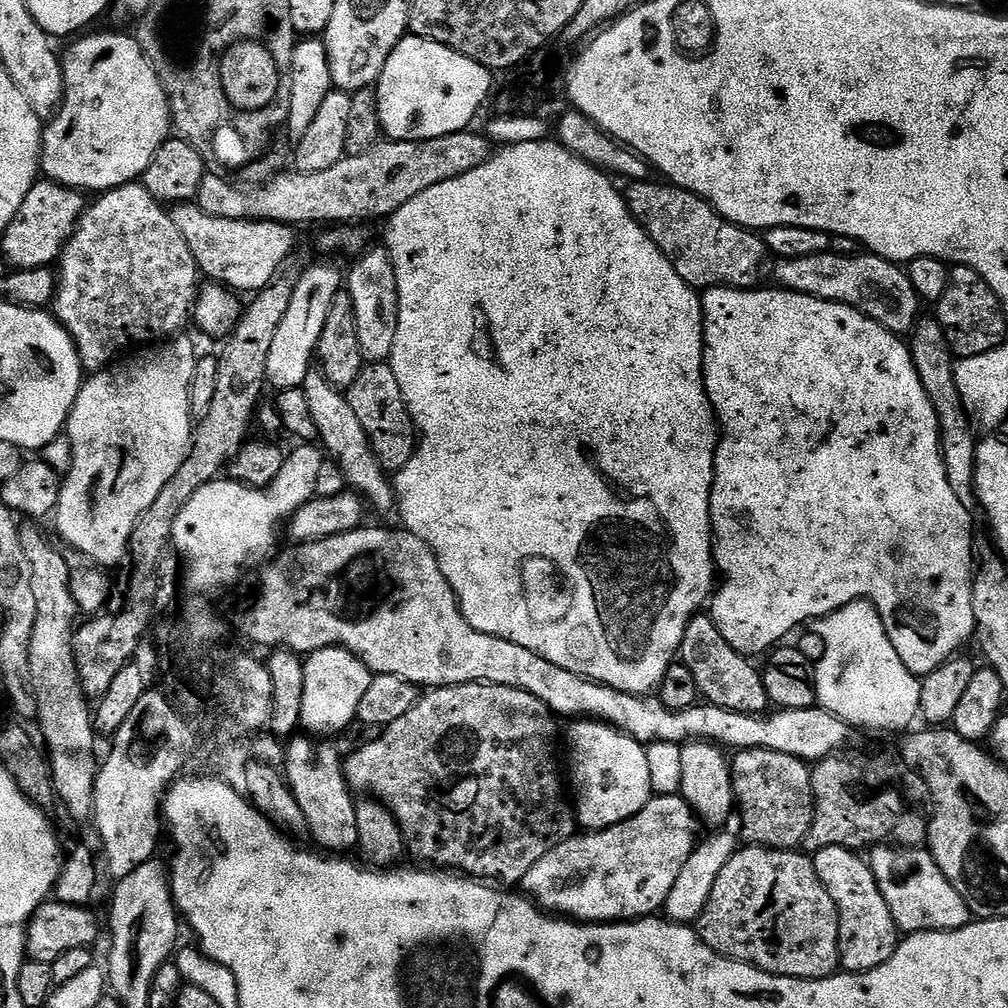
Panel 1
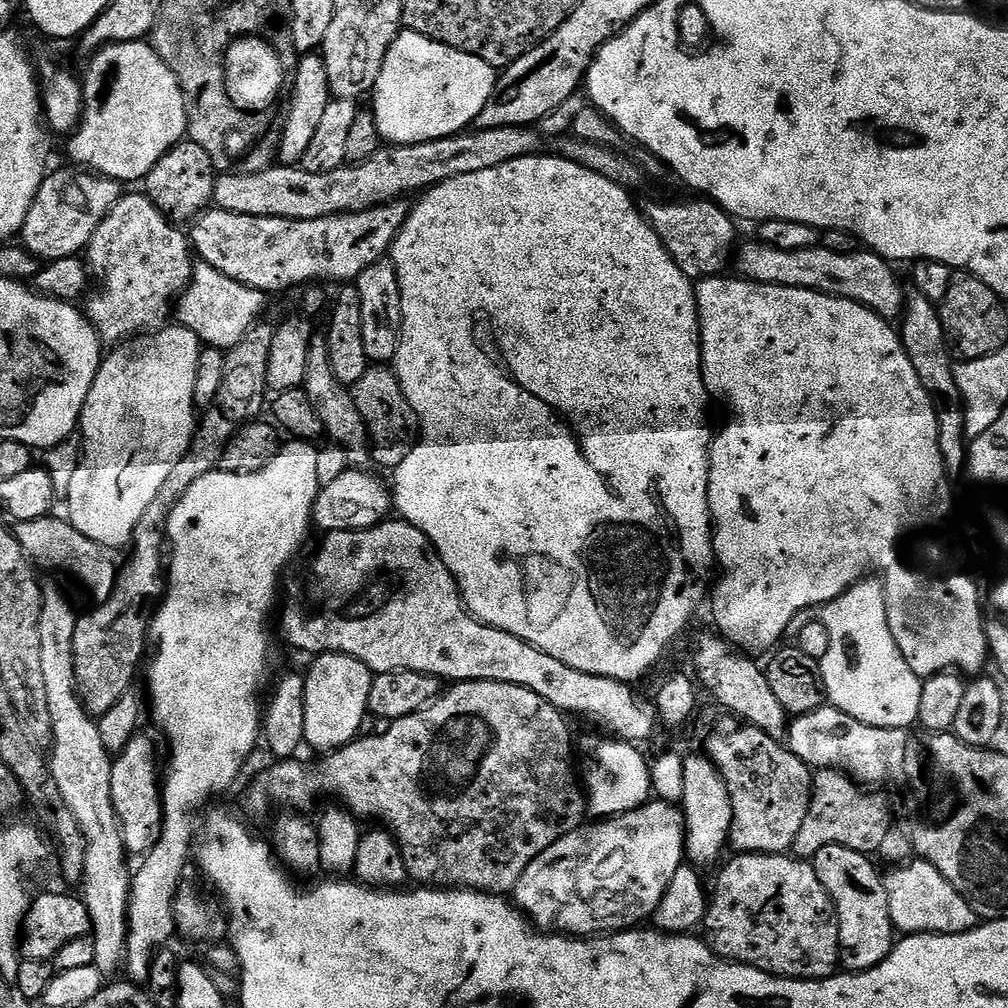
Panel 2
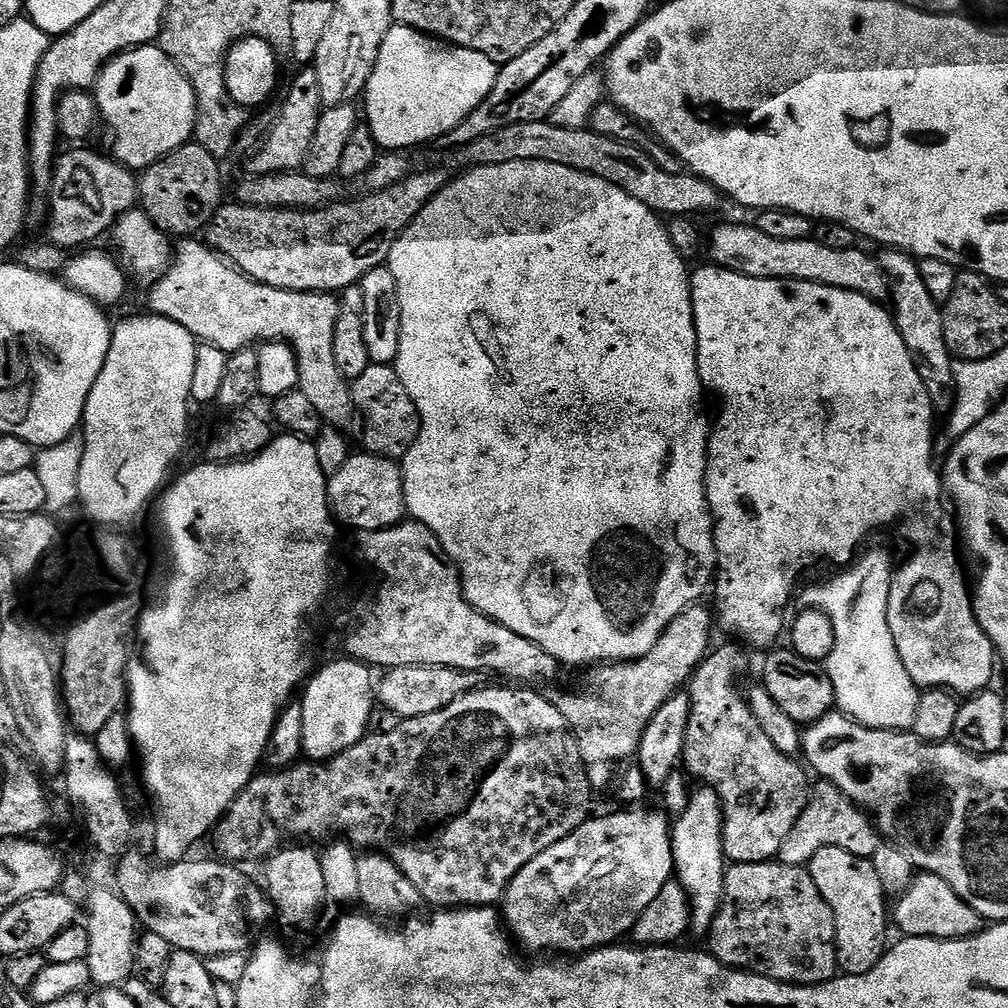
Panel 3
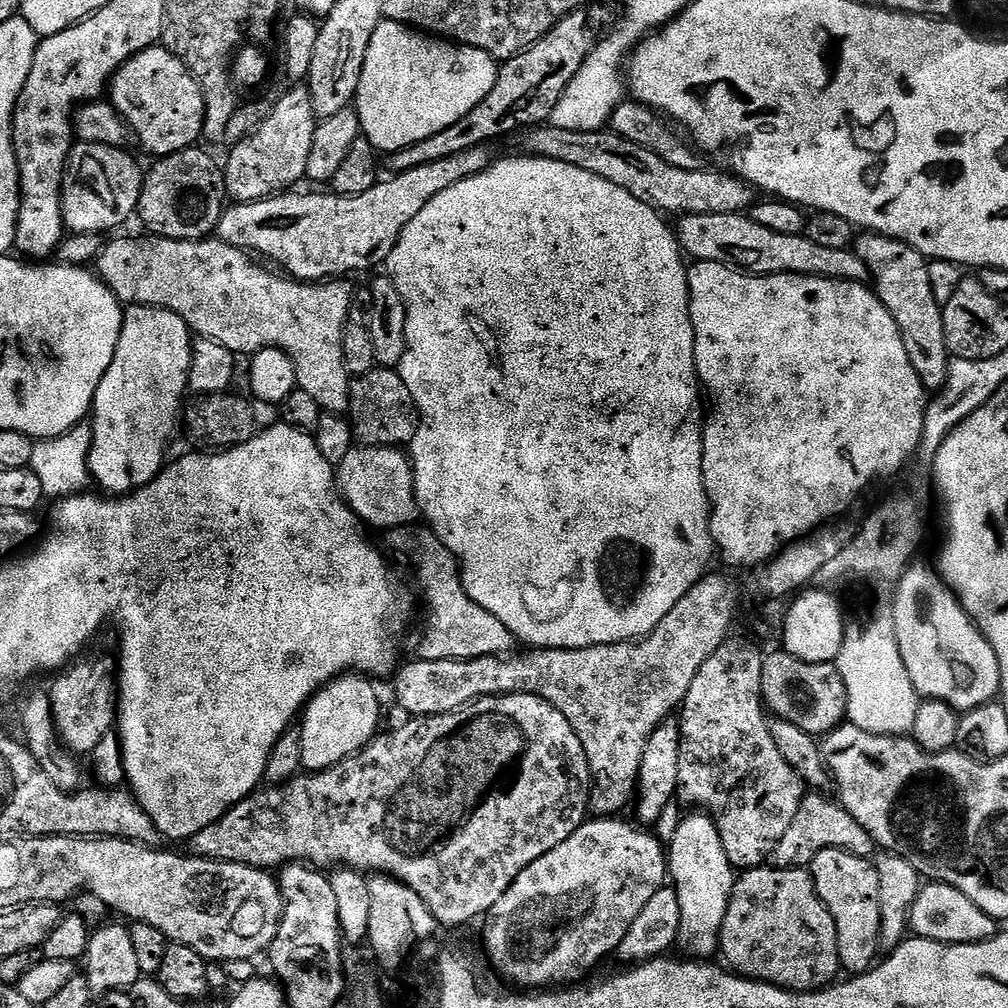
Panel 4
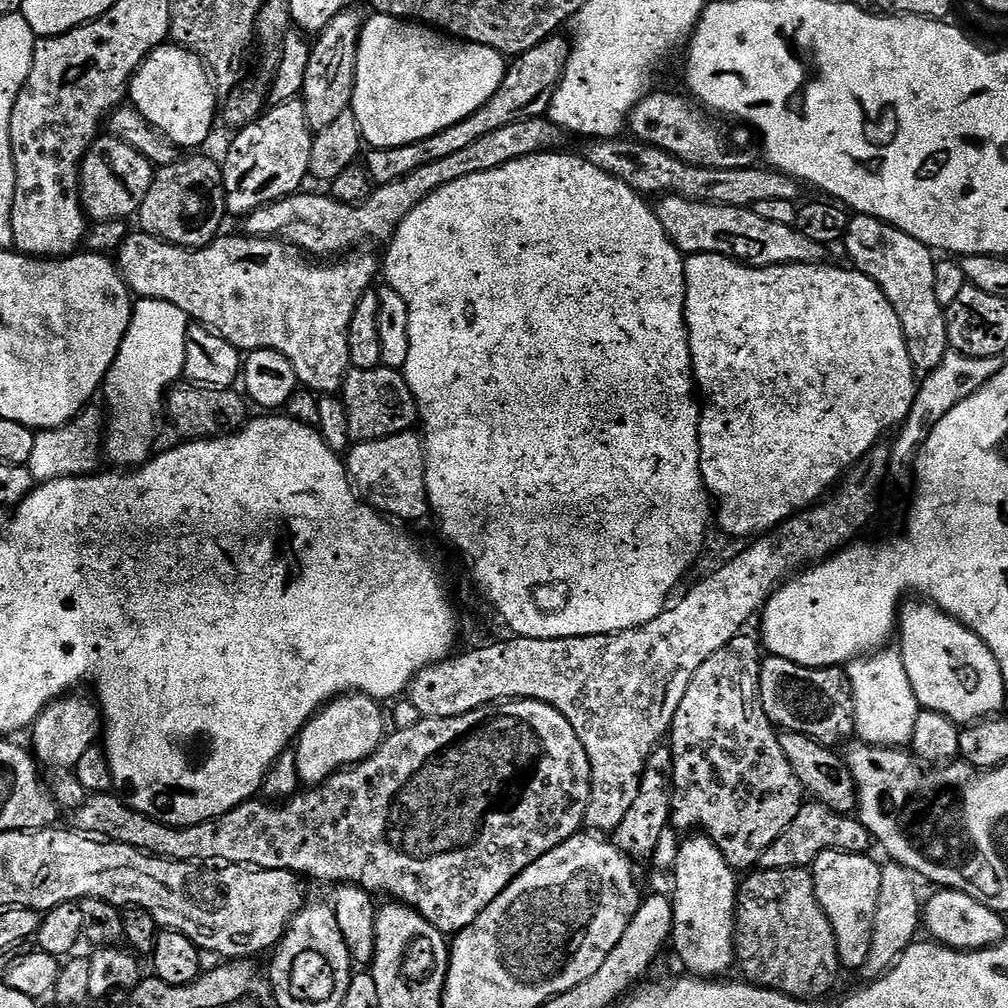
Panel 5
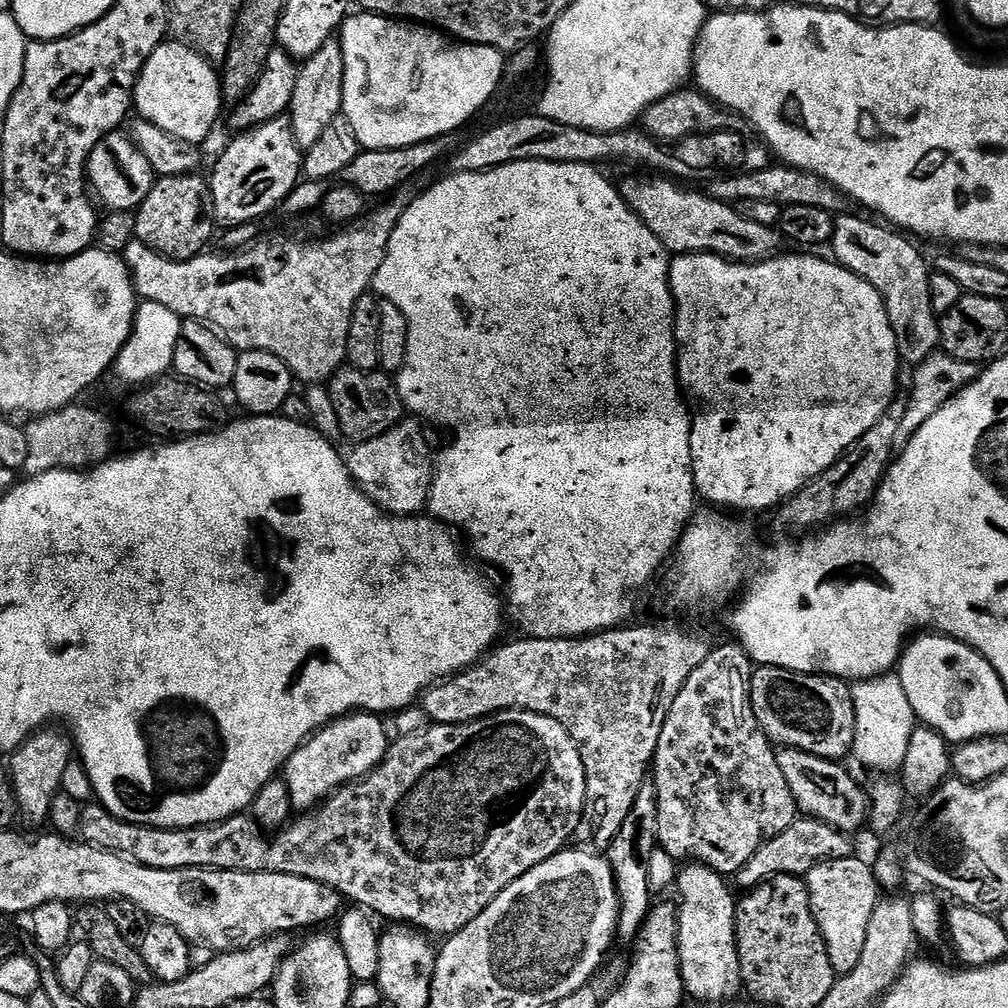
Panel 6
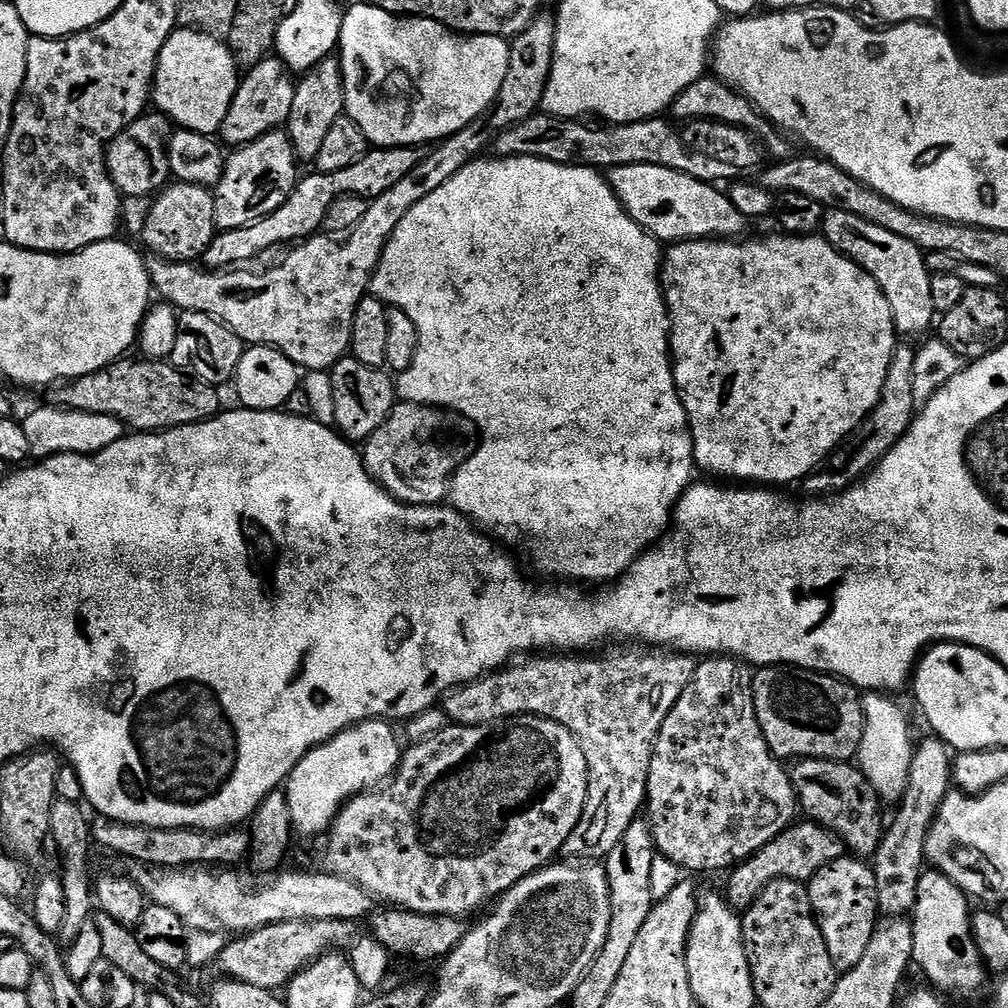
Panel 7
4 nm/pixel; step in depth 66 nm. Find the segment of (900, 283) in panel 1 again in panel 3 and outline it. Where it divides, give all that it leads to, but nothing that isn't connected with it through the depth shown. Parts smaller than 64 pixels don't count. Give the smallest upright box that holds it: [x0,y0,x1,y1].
[712,223,889,301]

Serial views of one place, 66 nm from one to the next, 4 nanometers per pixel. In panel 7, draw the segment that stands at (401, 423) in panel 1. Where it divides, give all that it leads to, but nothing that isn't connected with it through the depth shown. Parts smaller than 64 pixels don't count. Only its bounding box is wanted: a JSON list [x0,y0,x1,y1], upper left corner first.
[330,358,398,442]

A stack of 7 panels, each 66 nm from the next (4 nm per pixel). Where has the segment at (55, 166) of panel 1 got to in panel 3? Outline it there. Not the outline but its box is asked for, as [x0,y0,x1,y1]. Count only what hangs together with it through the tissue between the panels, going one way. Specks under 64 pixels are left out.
[94,43,196,170]

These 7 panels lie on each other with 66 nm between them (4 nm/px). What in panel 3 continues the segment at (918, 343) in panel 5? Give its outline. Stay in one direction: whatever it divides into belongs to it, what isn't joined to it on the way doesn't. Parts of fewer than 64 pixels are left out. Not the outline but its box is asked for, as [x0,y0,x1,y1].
[878,248,954,405]

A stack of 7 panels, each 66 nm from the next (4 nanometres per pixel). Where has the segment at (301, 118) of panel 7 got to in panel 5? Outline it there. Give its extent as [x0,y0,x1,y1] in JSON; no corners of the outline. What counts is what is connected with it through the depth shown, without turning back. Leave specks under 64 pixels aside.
[302,10,362,133]

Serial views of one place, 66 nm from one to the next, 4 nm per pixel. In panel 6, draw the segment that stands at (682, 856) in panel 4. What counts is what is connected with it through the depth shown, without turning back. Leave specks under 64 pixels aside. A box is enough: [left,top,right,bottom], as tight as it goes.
[678,862,744,1000]

